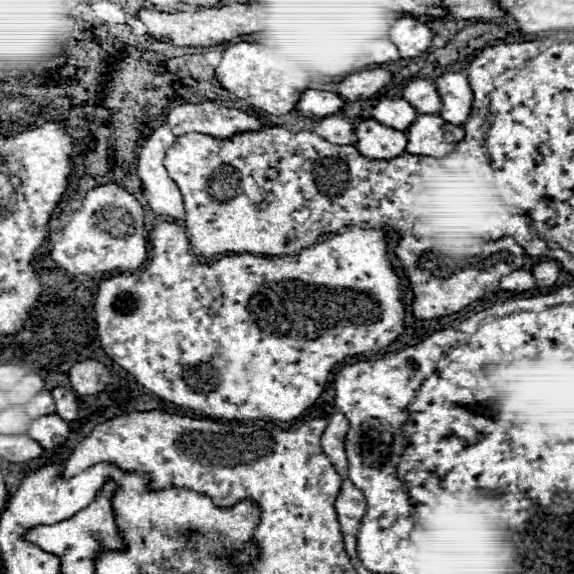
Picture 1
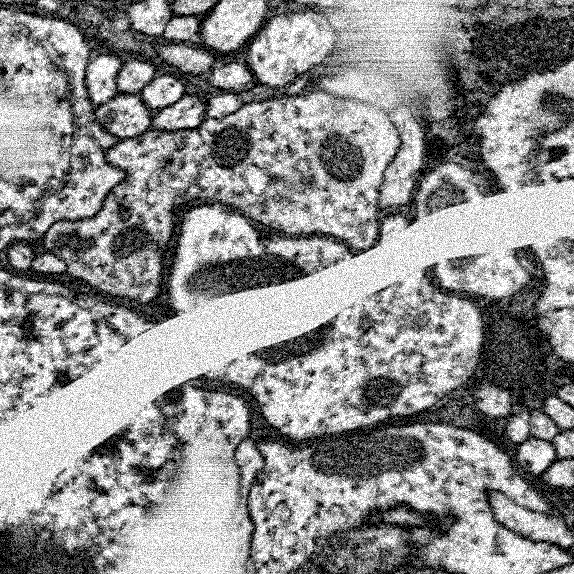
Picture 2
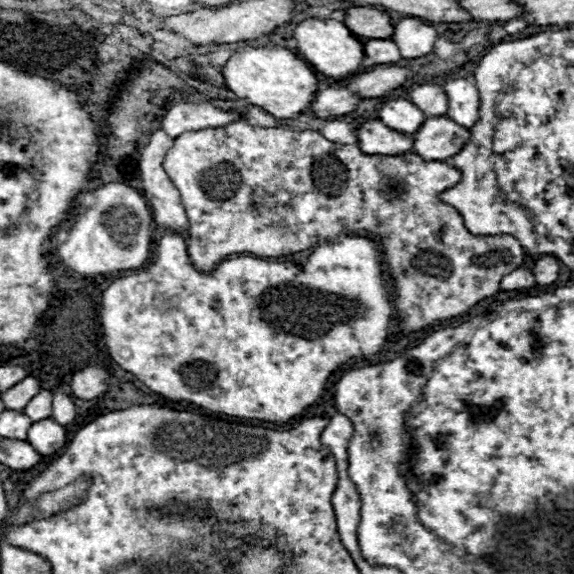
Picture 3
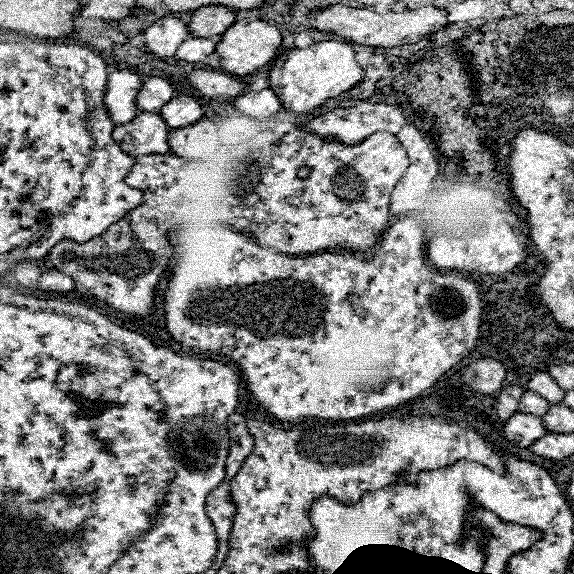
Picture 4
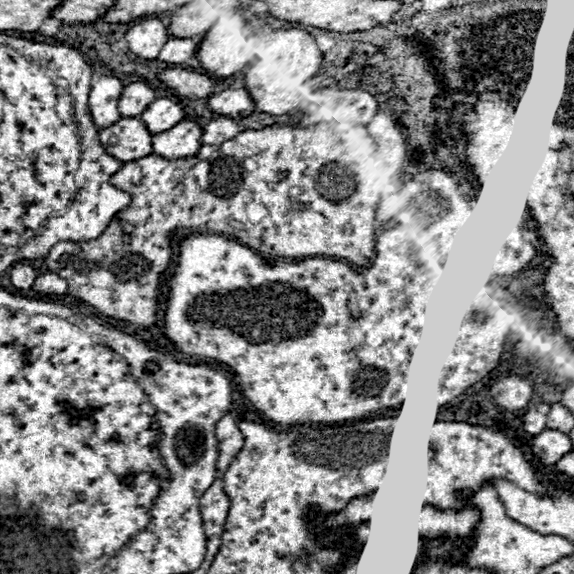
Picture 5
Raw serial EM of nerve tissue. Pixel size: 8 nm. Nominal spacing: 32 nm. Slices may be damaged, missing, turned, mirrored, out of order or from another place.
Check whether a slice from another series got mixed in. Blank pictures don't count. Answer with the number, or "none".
none

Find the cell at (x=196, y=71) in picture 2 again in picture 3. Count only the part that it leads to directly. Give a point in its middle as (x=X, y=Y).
(x=377, y=84)

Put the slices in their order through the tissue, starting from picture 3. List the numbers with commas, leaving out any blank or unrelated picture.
3, 2, 5, 1, 4

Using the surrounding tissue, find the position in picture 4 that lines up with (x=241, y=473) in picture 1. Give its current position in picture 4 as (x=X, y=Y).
(x=332, y=473)

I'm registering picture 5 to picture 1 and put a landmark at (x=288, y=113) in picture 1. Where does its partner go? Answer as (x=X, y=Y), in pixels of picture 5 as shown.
(x=268, y=112)

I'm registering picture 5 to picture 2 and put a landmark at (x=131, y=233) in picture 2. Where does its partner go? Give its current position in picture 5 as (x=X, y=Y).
(x=133, y=259)

